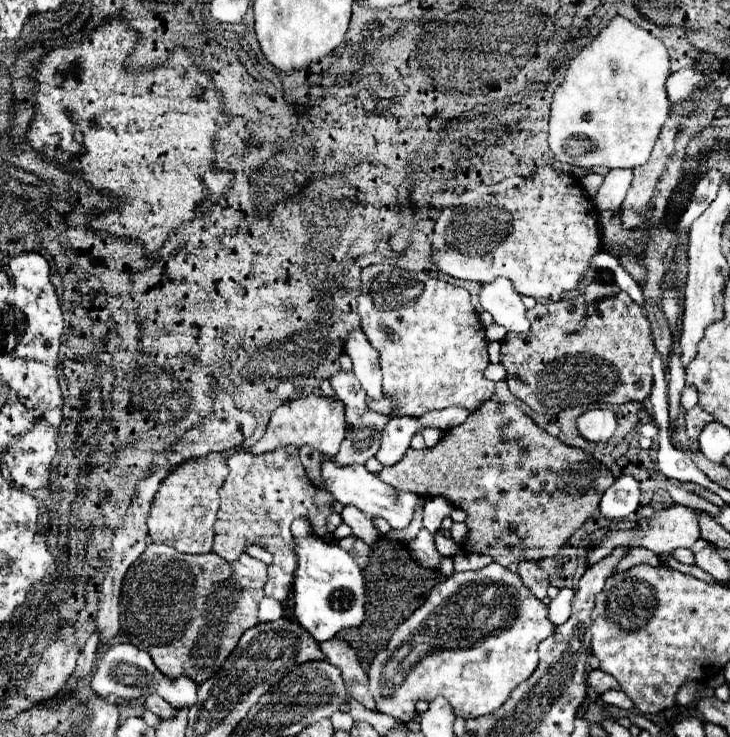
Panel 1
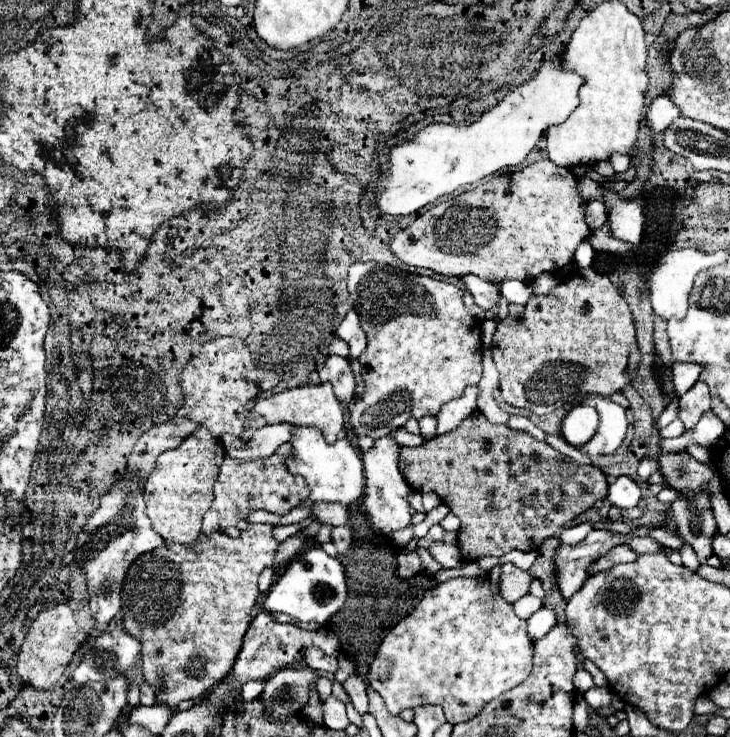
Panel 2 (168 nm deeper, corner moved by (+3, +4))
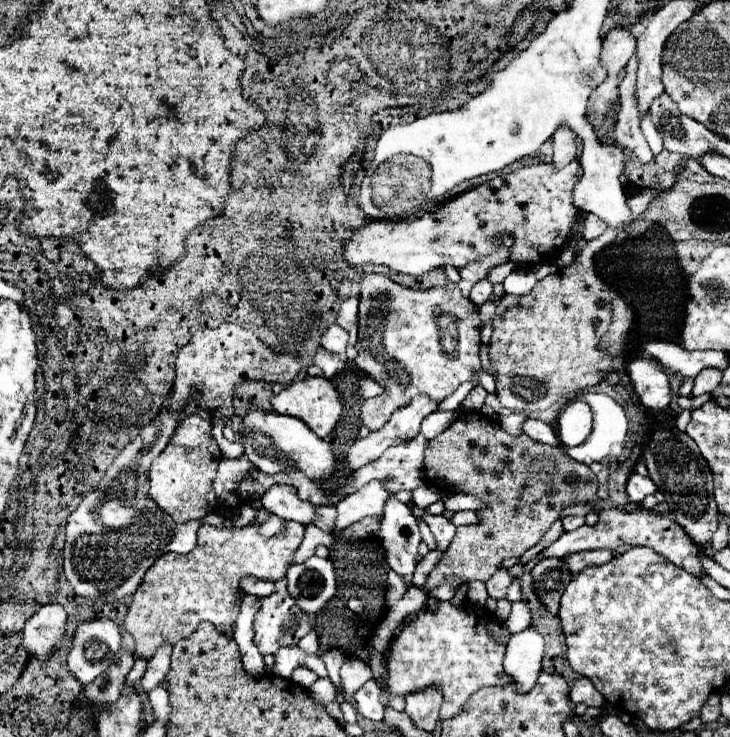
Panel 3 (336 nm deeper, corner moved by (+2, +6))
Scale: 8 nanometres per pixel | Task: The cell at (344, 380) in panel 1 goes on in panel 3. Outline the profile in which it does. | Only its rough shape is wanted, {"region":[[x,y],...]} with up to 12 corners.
{"region":[[317,347],[313,363],[331,377],[341,367],[339,355]]}

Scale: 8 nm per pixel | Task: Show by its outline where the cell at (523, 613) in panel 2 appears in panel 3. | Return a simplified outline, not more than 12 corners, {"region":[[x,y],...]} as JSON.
{"region":[[523,601],[513,603],[507,619],[511,633],[527,629],[531,623],[529,607]]}

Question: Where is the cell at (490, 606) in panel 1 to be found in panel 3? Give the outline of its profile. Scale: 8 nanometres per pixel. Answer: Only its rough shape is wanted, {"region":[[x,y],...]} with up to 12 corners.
{"region":[[441,601],[387,651],[385,689],[441,685],[443,721],[477,689],[509,685],[495,615]]}

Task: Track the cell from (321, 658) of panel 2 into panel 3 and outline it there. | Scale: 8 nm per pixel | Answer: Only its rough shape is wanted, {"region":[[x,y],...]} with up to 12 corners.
{"region":[[315,631],[305,635],[299,641],[299,647],[309,653],[317,655],[317,635]]}

